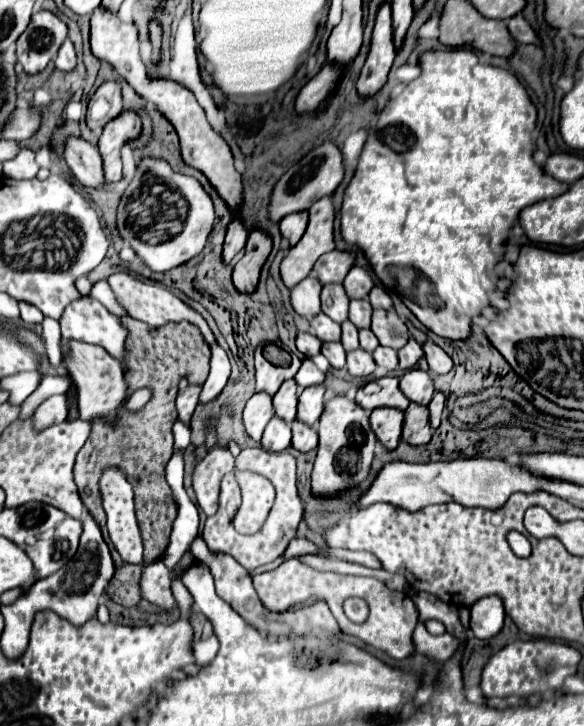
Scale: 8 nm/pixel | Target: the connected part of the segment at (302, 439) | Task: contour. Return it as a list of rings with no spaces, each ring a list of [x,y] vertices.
[[[294,420],[292,422],[292,446],[300,452],[308,452],[308,450],[316,448],[316,444],[318,444],[316,428],[312,428],[300,420]]]

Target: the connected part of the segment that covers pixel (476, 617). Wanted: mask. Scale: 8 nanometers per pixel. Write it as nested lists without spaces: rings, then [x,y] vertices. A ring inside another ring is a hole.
[[[484,596],[470,606],[470,630],[476,638],[486,640],[500,632],[504,622],[504,606],[498,596]]]

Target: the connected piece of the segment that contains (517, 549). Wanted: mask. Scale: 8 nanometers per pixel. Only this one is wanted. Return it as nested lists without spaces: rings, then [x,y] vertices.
[[[510,532],[506,536],[506,540],[508,540],[508,544],[510,544],[510,548],[512,548],[512,552],[516,556],[522,556],[522,558],[530,556],[530,542],[523,534],[520,534],[520,532]]]

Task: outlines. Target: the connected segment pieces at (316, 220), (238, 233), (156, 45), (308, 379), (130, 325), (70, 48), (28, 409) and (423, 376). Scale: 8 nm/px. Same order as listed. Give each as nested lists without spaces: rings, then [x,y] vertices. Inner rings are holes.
[[[320,198],[308,214],[310,218],[304,236],[288,250],[280,264],[280,278],[286,288],[294,288],[310,274],[312,264],[322,254],[334,250],[334,206],[330,198]]]
[[[232,220],[232,224],[228,226],[226,238],[224,238],[224,246],[222,246],[222,264],[232,262],[232,258],[244,248],[246,244],[246,228],[242,226],[240,220]]]
[[[156,22],[150,24],[150,42],[152,42],[152,62],[160,58],[160,26]]]
[[[304,358],[298,374],[294,376],[294,380],[296,380],[296,384],[298,384],[300,388],[316,386],[316,384],[322,384],[322,382],[324,382],[324,372],[320,372],[318,366],[316,366],[310,358]]]
[[[120,316],[120,322],[128,330],[128,338],[124,344],[124,358],[126,358],[126,374],[124,380],[128,384],[128,396],[138,388],[152,388],[154,396],[148,406],[144,406],[140,412],[130,412],[120,407],[114,424],[104,420],[92,420],[92,432],[82,446],[82,450],[76,456],[74,464],[74,480],[80,492],[80,498],[88,512],[94,516],[98,526],[102,528],[106,536],[106,516],[102,510],[100,494],[98,494],[98,480],[104,468],[118,466],[126,472],[128,482],[134,486],[136,500],[138,500],[138,528],[142,532],[144,540],[144,560],[156,562],[164,556],[168,548],[168,538],[172,530],[172,522],[176,518],[176,504],[172,500],[172,492],[164,480],[164,466],[172,456],[172,426],[178,418],[176,412],[176,396],[178,396],[178,384],[184,376],[188,376],[188,382],[192,384],[204,384],[210,370],[210,346],[200,334],[200,330],[182,320],[182,322],[170,322],[160,328],[150,328],[146,324],[140,324],[128,316]]]
[[[66,38],[66,42],[62,44],[56,60],[54,60],[56,68],[62,72],[72,72],[76,68],[76,52],[74,52],[74,44]]]
[[[49,376],[44,378],[38,388],[21,405],[20,419],[25,420],[48,397],[64,394],[69,384],[69,377]]]
[[[412,368],[400,378],[400,390],[404,392],[404,396],[410,402],[416,402],[420,406],[428,406],[434,396],[432,378],[428,372],[424,372],[420,368]]]

